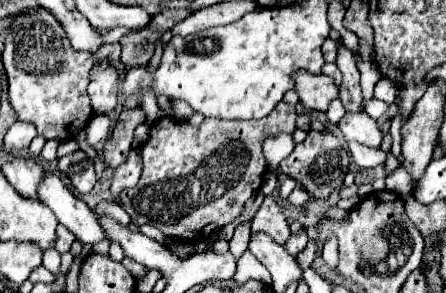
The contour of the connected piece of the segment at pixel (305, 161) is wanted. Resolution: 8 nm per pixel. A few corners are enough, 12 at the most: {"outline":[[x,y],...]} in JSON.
{"outline":[[310,131],[280,163],[316,199],[342,187],[348,153]]}

